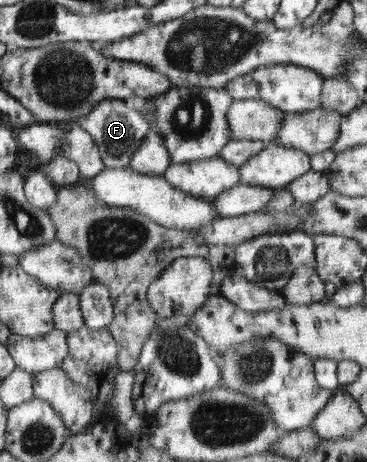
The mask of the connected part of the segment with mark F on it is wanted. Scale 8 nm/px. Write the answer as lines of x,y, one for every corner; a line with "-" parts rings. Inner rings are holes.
105,99
98,102
87,114
78,119
77,123
98,146
99,156
106,169
127,166
127,162
131,161
131,155
140,146
148,129
148,122
139,112
129,108
124,99

